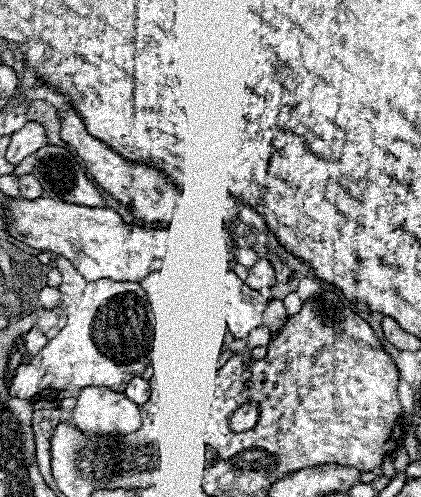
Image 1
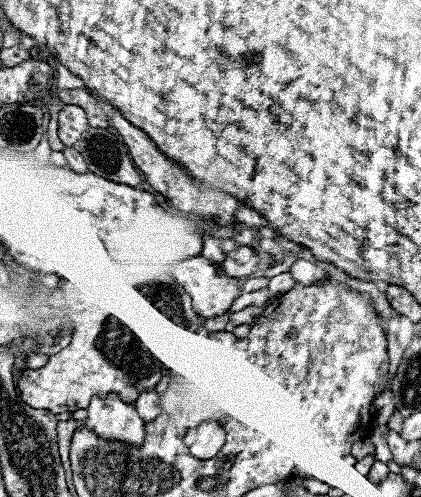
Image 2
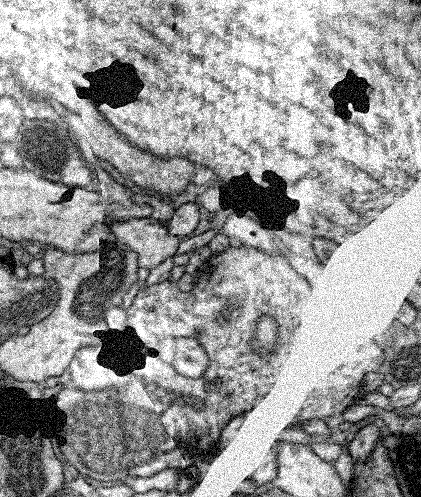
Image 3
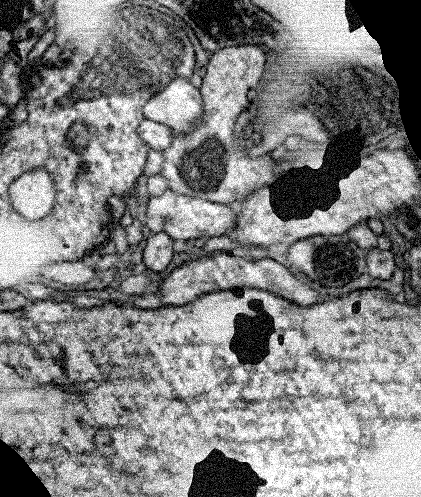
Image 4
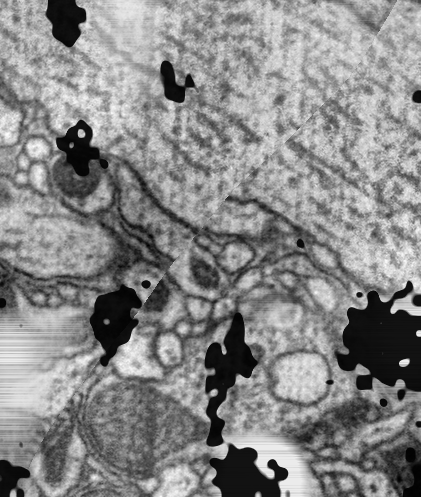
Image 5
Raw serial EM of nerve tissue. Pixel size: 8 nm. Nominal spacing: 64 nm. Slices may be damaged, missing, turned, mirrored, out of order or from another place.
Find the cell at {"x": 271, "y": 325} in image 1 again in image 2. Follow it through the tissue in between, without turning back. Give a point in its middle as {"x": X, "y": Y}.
{"x": 261, "y": 297}

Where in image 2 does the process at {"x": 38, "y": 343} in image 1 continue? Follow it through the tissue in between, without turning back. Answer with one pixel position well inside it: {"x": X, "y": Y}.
{"x": 36, "y": 361}

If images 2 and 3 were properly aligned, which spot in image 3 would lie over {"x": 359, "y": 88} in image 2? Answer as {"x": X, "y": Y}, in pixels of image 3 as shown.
{"x": 288, "y": 37}

